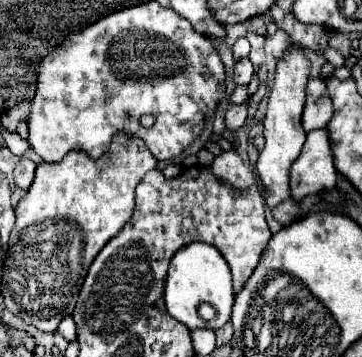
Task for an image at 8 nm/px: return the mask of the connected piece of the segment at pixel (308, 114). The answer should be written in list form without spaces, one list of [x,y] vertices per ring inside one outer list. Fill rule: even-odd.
[[[319,77],[309,79],[307,83],[307,101],[305,101],[305,109],[303,109],[303,129],[305,133],[315,131],[315,129],[323,129],[329,119],[333,117],[333,103],[327,95],[327,87],[325,81]]]

